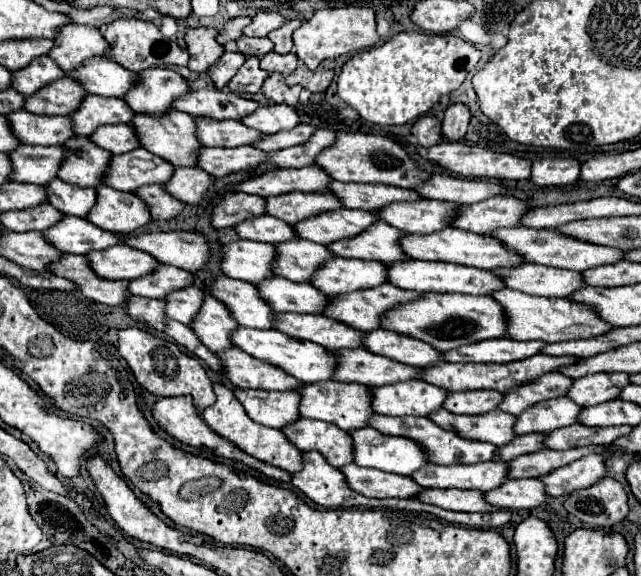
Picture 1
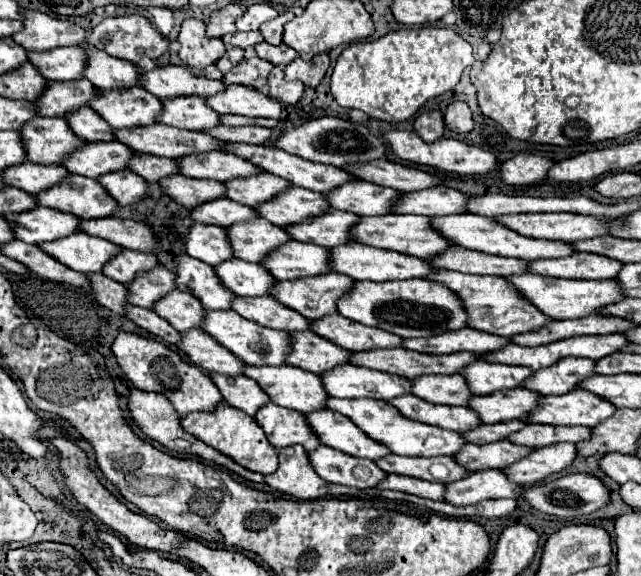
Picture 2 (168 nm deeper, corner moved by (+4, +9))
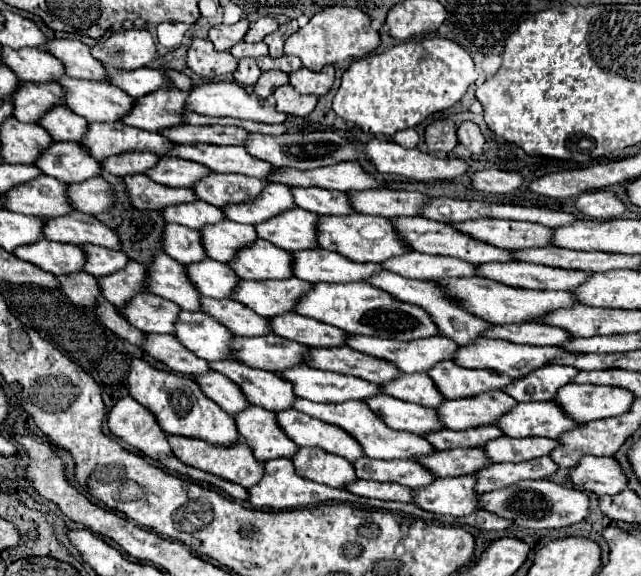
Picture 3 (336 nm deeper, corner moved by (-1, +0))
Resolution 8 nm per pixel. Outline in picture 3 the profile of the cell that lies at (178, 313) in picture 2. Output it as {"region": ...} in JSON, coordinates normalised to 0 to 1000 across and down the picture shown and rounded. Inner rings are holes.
{"region":[[[217,509],[204,526],[186,536],[195,554],[226,578],[273,578],[273,554],[282,533],[264,519],[248,519],[236,509]]]}

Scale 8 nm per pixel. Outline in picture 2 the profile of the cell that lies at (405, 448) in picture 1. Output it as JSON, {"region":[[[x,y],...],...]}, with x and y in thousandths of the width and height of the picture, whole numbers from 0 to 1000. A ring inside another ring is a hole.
{"region":[[[490,712],[474,722],[477,736],[505,774],[577,799],[608,788],[599,774],[590,774],[590,767],[577,767],[577,760],[571,760],[571,753],[565,753],[552,733],[534,719],[521,719],[518,712]]]}

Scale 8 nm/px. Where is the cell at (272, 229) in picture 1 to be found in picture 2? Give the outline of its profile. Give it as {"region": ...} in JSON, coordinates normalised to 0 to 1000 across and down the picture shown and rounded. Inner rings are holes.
{"region":[[[337,344],[334,351],[315,351],[315,358],[300,361],[296,365],[296,378],[306,382],[306,385],[356,396],[365,385],[402,378],[402,372],[390,358],[378,358],[371,351],[359,351],[356,344]]]}

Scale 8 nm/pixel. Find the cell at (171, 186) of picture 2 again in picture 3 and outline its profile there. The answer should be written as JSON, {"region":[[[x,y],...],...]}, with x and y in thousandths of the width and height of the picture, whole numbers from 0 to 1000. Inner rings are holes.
{"region":[[[223,304],[198,307],[195,318],[198,318],[198,332],[204,339],[207,359],[214,359],[214,363],[245,363],[245,366],[254,366],[254,363],[261,363],[267,356],[307,349],[304,332],[298,332],[298,328],[257,325],[251,318],[236,314],[236,311],[223,311]]]}

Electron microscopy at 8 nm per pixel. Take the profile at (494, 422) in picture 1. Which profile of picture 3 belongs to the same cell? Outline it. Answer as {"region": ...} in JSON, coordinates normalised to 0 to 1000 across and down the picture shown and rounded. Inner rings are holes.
{"region":[[[588,686],[569,696],[607,741],[619,748],[638,748],[647,755],[666,755],[694,745],[679,710],[635,700],[607,686]]]}

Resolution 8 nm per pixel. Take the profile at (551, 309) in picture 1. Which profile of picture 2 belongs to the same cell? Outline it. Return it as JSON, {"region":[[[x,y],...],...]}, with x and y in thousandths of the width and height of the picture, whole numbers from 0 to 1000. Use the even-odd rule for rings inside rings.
{"region":[[[677,469],[665,479],[665,486],[690,493],[715,514],[718,528],[724,531],[724,538],[730,545],[730,556],[727,556],[730,569],[793,587],[799,580],[846,569],[852,559],[858,559],[858,552],[852,552],[842,538],[833,538],[833,531],[827,531],[827,524],[821,524],[817,517],[808,517],[805,503],[796,500],[793,490],[777,479],[743,479],[743,476]]]}

